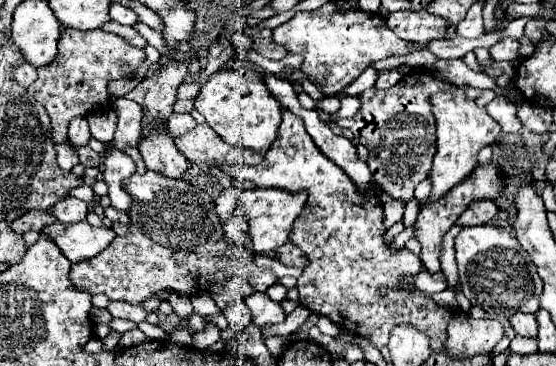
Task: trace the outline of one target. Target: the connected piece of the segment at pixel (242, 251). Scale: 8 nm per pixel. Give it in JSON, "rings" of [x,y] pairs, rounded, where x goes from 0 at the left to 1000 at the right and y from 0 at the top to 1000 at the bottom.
{"rings":[[[261,467],[257,478],[239,473],[221,495],[221,516],[236,533],[232,571],[232,631],[225,648],[210,648],[189,686],[178,697],[128,724],[128,768],[135,768],[138,790],[171,801],[189,801],[196,822],[225,822],[236,833],[250,833],[272,806],[286,795],[311,795],[322,806],[365,806],[390,768],[405,768],[415,757],[437,757],[459,795],[480,795],[487,779],[502,773],[502,762],[484,740],[469,735],[455,713],[455,691],[441,669],[412,675],[401,642],[401,609],[387,582],[387,549],[376,527],[340,505],[329,489],[304,489],[279,467]]]}

